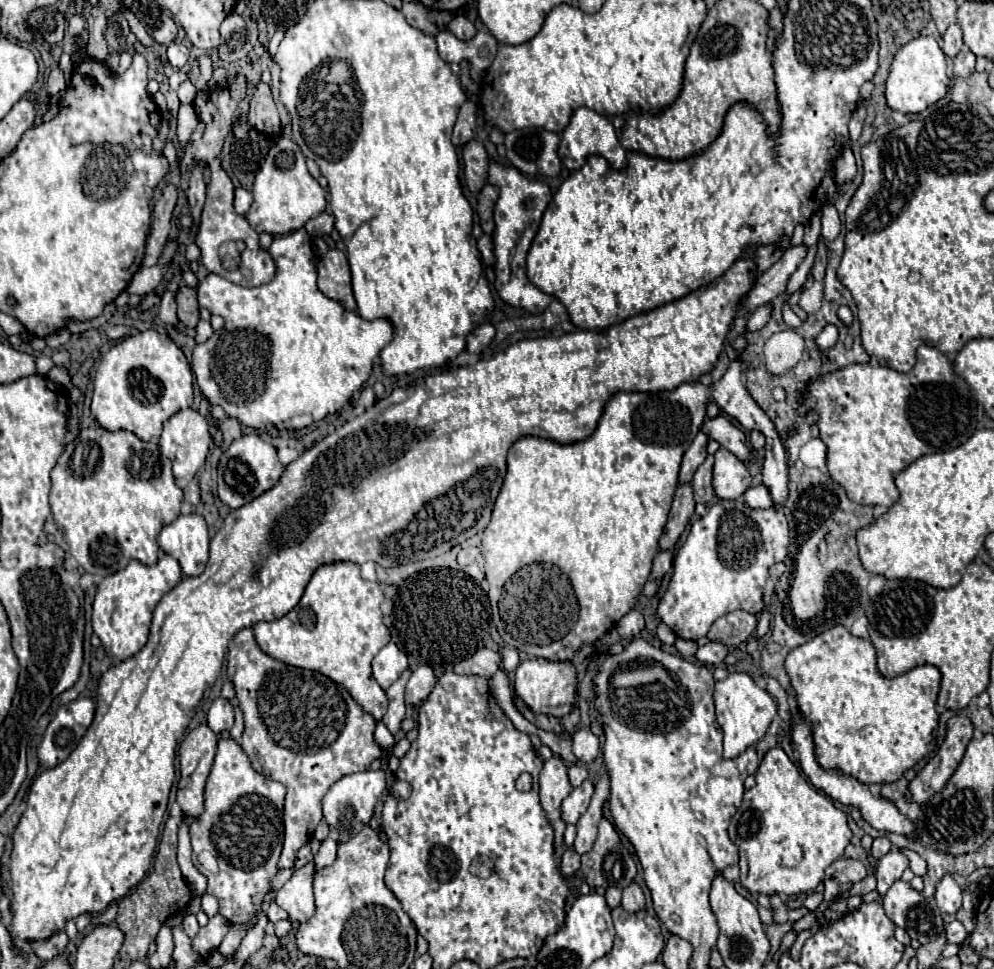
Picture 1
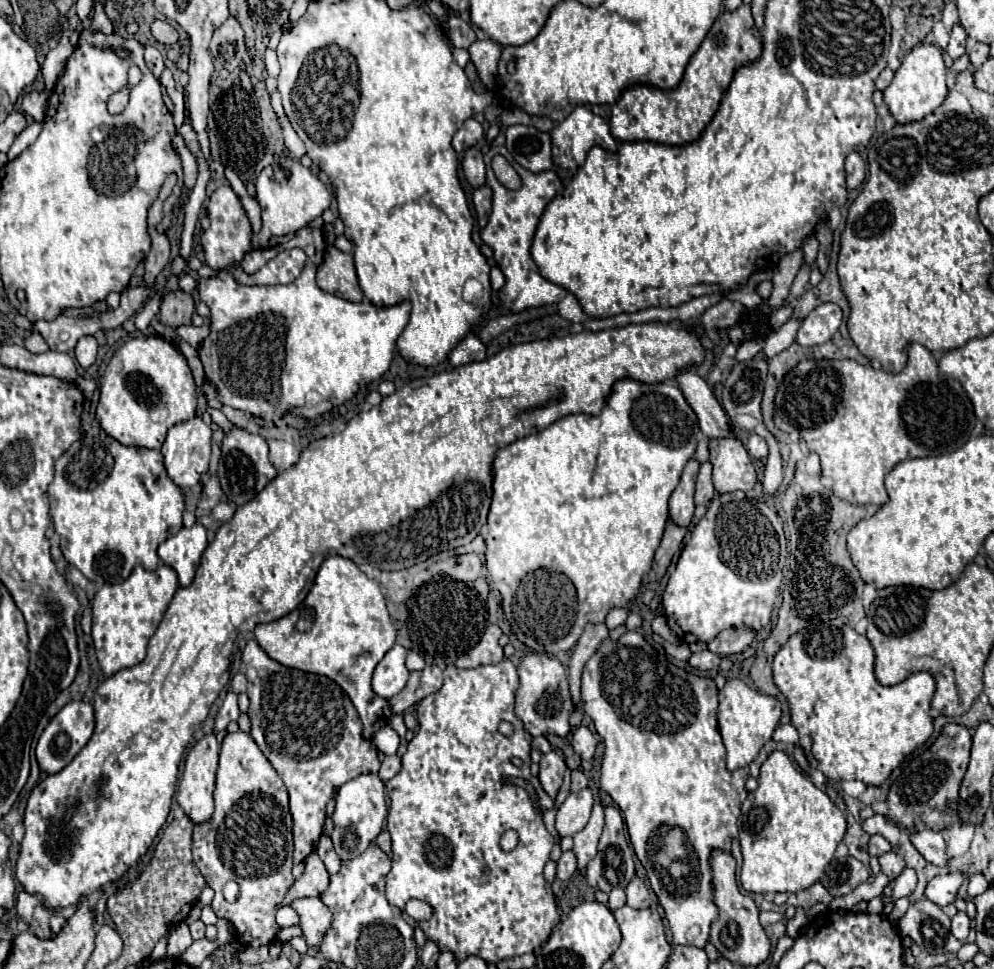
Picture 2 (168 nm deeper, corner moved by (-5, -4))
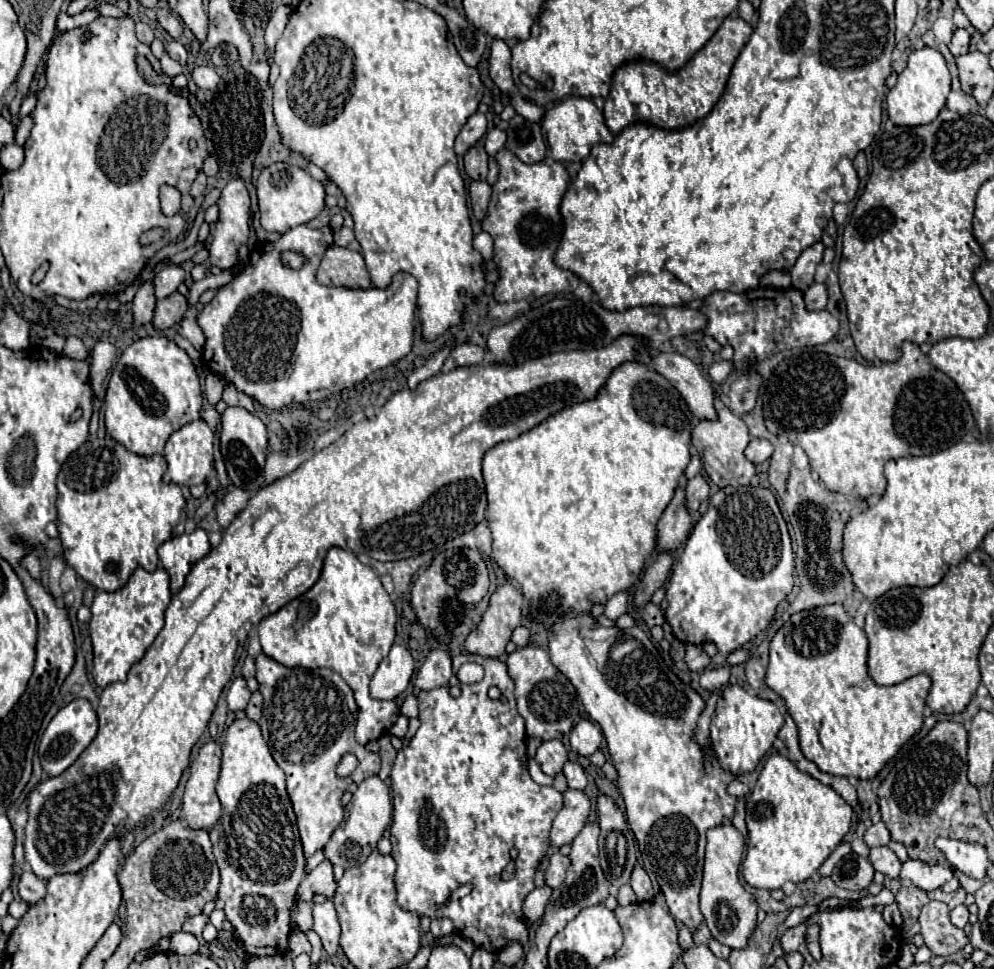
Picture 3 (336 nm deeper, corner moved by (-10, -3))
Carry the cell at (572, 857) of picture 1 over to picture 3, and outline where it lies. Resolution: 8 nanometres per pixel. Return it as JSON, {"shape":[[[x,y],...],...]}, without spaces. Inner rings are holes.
{"shape":[[[555,854],[551,856],[551,864],[547,868],[547,886],[551,888],[559,888],[559,884],[563,884],[563,876],[567,874],[567,864],[571,864],[569,856],[563,856],[563,854]]]}

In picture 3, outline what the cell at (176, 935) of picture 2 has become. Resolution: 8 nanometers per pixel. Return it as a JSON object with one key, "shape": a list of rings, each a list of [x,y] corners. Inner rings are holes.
{"shape":[[[197,914],[197,916],[185,920],[183,930],[185,930],[185,932],[191,932],[191,934],[195,934],[195,936],[201,936],[201,930],[203,930],[203,926],[205,926],[207,922],[209,922],[209,916],[205,916],[205,914]]]}

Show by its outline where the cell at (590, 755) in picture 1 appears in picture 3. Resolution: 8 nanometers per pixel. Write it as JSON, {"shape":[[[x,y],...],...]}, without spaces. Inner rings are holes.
{"shape":[[[581,720],[573,730],[571,730],[571,736],[569,736],[569,742],[571,742],[571,748],[581,754],[581,756],[591,756],[599,744],[603,740],[603,734],[601,734],[601,728],[589,720]]]}

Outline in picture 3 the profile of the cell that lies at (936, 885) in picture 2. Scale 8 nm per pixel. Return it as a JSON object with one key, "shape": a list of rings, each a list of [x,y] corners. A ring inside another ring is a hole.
{"shape":[[[907,860],[901,868],[899,878],[909,880],[913,886],[917,886],[925,892],[935,892],[953,878],[953,870],[949,866],[941,866],[941,864],[931,866],[931,864],[919,862],[919,860]]]}

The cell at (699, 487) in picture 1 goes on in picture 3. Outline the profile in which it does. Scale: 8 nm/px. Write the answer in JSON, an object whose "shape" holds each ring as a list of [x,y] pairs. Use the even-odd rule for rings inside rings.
{"shape":[[[699,472],[695,478],[691,478],[687,482],[685,494],[687,494],[687,508],[689,508],[689,512],[697,514],[699,504],[709,500],[709,496],[711,496],[711,488],[709,488],[709,482],[707,482],[703,472]]]}

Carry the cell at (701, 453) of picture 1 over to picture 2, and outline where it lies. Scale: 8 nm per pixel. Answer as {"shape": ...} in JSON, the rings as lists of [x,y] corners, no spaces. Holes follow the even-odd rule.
{"shape":[[[690,459],[686,463],[680,483],[674,489],[670,503],[668,503],[670,521],[680,527],[688,527],[692,521],[692,515],[694,515],[694,481],[698,475],[698,467],[700,467],[700,463],[696,459]]]}

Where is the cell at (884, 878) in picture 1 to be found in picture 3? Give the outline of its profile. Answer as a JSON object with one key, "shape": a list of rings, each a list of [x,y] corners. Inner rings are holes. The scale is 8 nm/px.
{"shape":[[[879,846],[879,848],[871,848],[869,860],[873,864],[875,870],[883,872],[887,878],[897,878],[899,870],[901,870],[901,862],[897,858],[897,854],[889,848],[889,846]]]}

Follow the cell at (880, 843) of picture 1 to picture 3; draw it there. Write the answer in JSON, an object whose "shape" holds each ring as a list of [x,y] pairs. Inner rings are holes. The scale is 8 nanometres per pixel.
{"shape":[[[877,820],[877,822],[865,832],[865,844],[867,844],[869,848],[875,848],[875,846],[887,846],[889,842],[891,842],[889,830],[887,830],[887,826],[885,826],[881,820]]]}

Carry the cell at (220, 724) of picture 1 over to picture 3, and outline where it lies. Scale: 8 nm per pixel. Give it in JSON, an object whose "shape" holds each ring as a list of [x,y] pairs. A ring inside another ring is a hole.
{"shape":[[[235,678],[229,692],[227,692],[227,704],[229,704],[229,710],[231,712],[239,712],[239,710],[245,710],[247,704],[249,704],[249,698],[251,698],[251,692],[247,690],[247,684],[243,678]]]}

